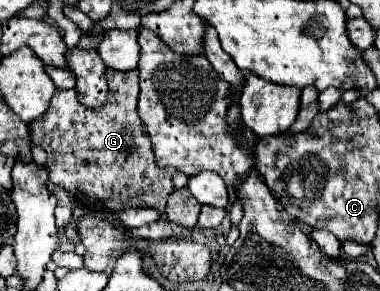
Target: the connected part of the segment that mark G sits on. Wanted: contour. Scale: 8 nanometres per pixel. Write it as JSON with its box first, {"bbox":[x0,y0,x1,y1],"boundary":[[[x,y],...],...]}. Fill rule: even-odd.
{"bbox":[29,69,175,213],"boundary":[[[107,69],[105,75],[109,93],[103,107],[83,107],[75,89],[55,91],[45,115],[29,125],[31,139],[47,153],[49,181],[69,191],[85,209],[105,213],[127,207],[153,207],[163,213],[167,197],[175,191],[171,181],[175,169],[155,163],[151,139],[137,115],[139,73],[137,69]]]}

